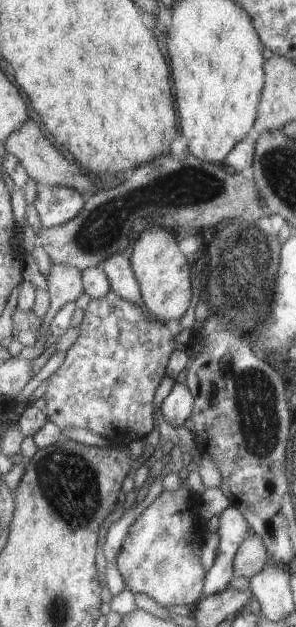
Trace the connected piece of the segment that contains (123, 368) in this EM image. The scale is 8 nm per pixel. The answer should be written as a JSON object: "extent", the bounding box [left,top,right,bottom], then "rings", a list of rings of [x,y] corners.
{"extent":[43,289,179,446],"rings":[[[113,289],[103,298],[91,299],[77,332],[79,336],[65,353],[63,364],[49,377],[49,386],[43,395],[46,400],[43,412],[61,430],[85,428],[113,444],[133,446],[140,443],[154,429],[153,397],[179,343],[165,322],[150,319],[140,306],[119,296]]]}

